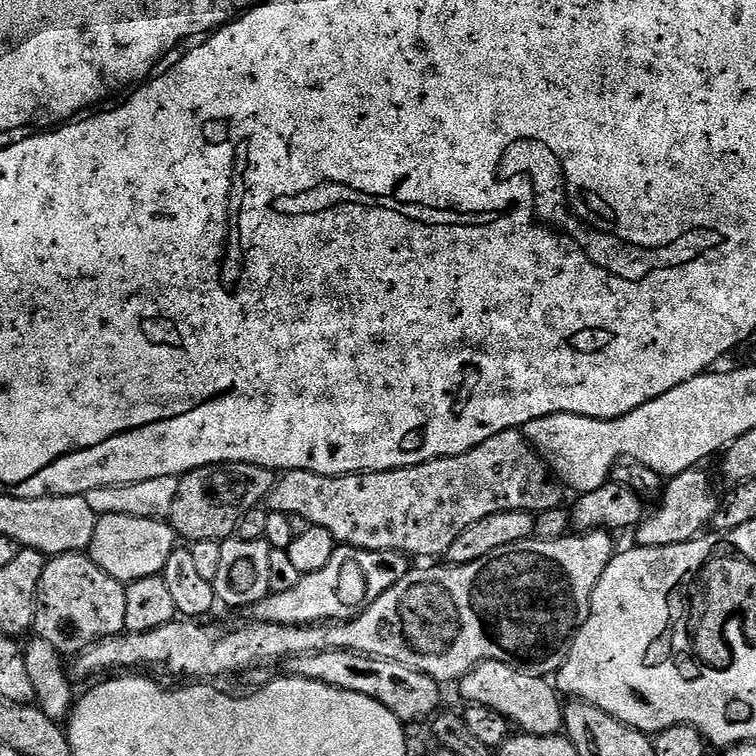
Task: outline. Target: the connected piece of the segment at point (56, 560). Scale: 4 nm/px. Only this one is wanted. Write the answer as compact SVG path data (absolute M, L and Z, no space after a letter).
M67 552L61 556L53 556L48 560L46 570L42 570L42 582L38 582L40 597L36 600L36 623L34 632L39 639L50 642L54 650L61 654L79 654L108 636L118 636L124 632L126 622L125 585L119 580L110 578L106 570L102 570L93 562L91 555L82 552Z

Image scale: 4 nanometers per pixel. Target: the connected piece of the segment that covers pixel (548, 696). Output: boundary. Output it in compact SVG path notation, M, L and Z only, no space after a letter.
M484 660L458 681L458 688L465 705L486 706L499 716L504 716L509 725L516 727L517 724L521 733L530 736L555 736L563 729L562 700L551 679L534 676L506 662Z

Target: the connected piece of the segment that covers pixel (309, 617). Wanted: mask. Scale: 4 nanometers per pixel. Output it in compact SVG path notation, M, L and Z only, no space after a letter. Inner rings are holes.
M338 546L322 570L301 576L294 590L271 593L262 602L252 605L250 612L256 620L282 626L352 620L364 611L366 605L382 598L382 594L386 594L386 590L390 590L390 586L394 586L409 570L409 557L402 552Z

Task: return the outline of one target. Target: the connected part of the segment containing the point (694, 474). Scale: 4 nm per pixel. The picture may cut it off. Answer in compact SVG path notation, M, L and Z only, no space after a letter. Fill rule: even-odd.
M697 466L671 477L665 483L663 493L658 500L660 505L657 506L656 513L653 516L651 513L635 529L635 543L639 547L661 548L662 546L674 546L682 542L690 542L711 525L714 514L720 505L721 497L716 496L716 488L712 485L711 478L703 472L704 470L703 467Z

